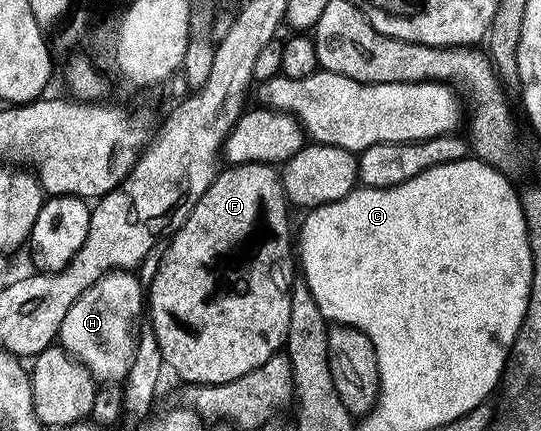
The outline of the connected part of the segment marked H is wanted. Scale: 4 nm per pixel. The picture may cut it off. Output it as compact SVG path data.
M115 271L96 279L96 283L88 286L72 307L68 307L58 328L57 344L79 361L95 382L121 383L128 375L136 340L134 324L144 313L144 285L134 276L130 271Z

